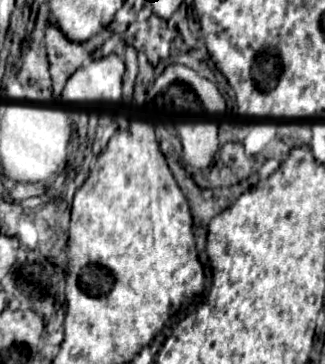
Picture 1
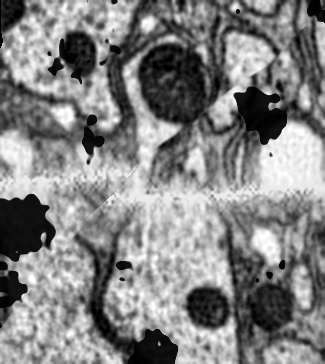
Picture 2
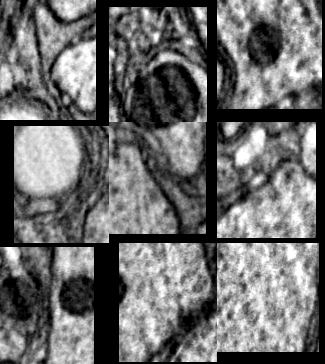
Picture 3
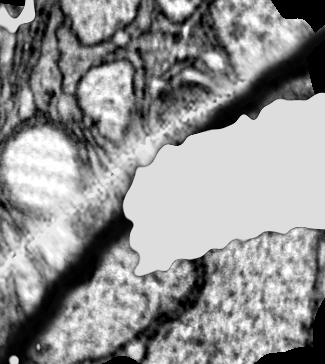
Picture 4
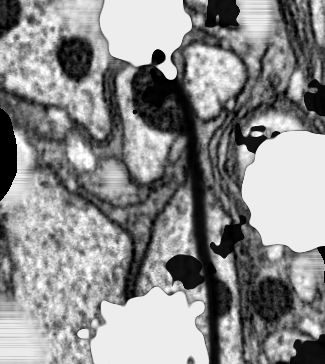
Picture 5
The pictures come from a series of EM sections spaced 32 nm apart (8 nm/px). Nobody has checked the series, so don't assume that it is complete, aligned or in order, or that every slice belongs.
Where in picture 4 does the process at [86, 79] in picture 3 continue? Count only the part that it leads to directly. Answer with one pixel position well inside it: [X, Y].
[106, 92]

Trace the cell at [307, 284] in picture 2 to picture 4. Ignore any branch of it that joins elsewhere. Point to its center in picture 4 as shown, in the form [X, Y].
[30, 283]

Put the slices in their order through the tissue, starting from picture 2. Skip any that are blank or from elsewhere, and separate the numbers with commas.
2, 4, 5, 3, 1

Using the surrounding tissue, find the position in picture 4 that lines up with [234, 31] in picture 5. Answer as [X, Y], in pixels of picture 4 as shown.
[89, 48]

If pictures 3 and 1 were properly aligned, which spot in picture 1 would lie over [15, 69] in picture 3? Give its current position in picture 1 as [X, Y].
[26, 90]

